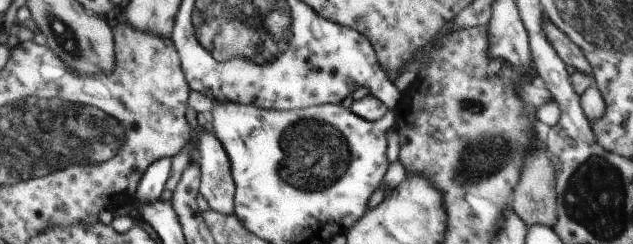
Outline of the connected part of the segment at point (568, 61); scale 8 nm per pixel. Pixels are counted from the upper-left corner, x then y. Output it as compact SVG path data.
M544 19L544 23L542 23L542 29L544 29L546 39L552 43L552 47L554 47L560 59L562 59L566 65L572 65L572 67L574 67L577 71L580 71L580 73L585 73L592 77L592 67L590 67L588 59L586 59L586 56L578 45L576 45L552 22L548 23L546 19Z

